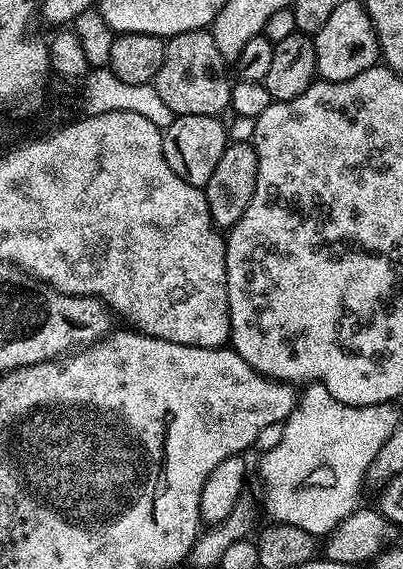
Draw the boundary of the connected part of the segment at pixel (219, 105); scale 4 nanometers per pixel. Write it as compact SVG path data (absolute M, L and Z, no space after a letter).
M208 28L187 31L168 38L163 51L163 64L151 84L164 103L167 103L167 107L179 117L216 117L229 109L231 73L225 57L219 55L219 47L215 47L215 39Z

